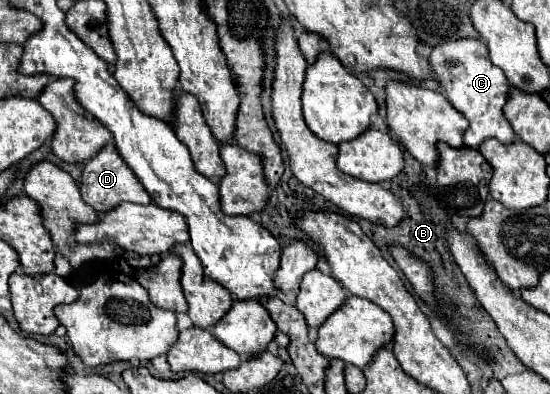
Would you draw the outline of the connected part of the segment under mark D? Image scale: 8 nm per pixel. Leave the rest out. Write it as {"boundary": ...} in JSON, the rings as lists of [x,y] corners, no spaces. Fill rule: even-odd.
{"boundary":[[[113,143],[105,145],[93,159],[89,159],[85,163],[83,183],[81,183],[81,195],[83,195],[85,203],[89,207],[93,207],[95,211],[99,211],[99,213],[107,213],[107,211],[115,209],[117,205],[125,203],[125,201],[129,201],[129,203],[141,203],[141,205],[149,205],[151,203],[151,197],[147,195],[147,191],[139,183],[139,179],[135,177],[135,173],[119,157],[119,151],[117,151],[117,147]]]}

